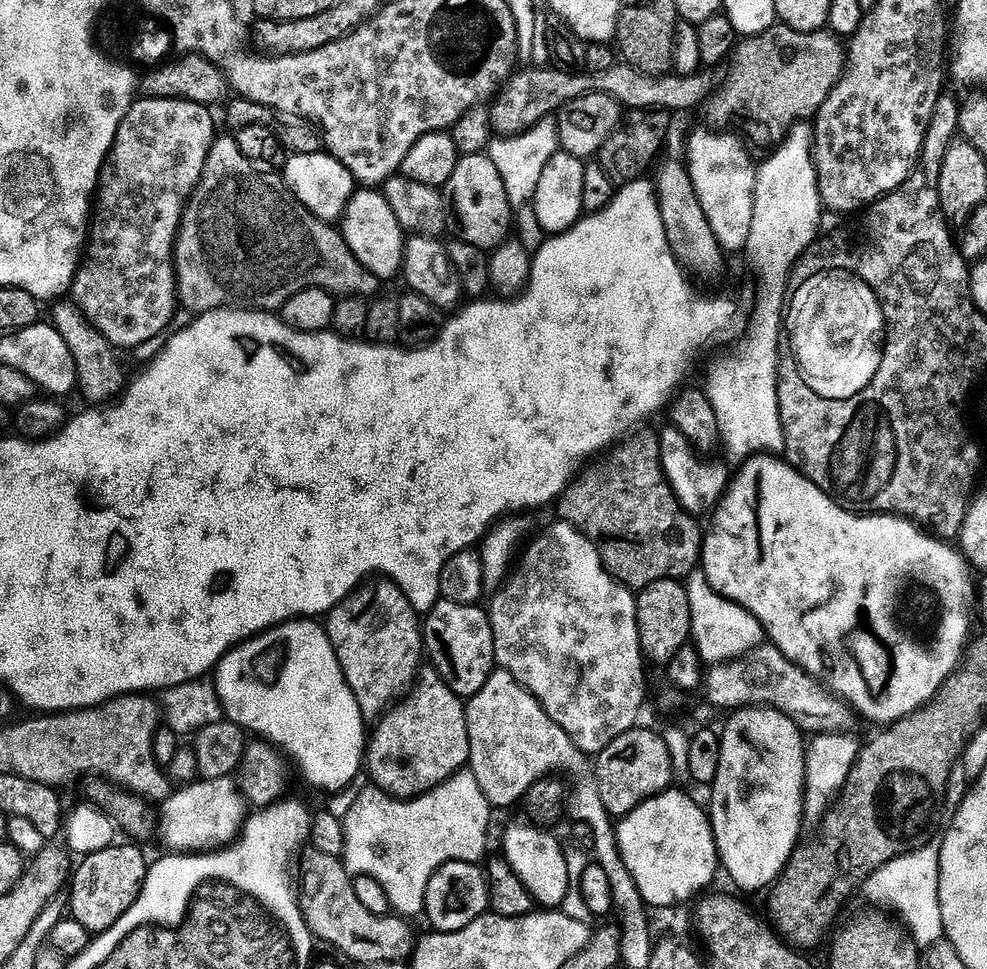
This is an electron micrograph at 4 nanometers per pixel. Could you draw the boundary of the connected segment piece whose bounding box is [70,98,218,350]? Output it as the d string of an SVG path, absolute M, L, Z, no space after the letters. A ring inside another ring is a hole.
M183 98L159 99L137 99L116 128L116 137L112 142L112 149L105 157L105 162L100 169L97 190L94 194L94 209L90 224L90 243L83 249L80 266L76 269L76 275L72 277L72 287L70 289L71 303L92 325L92 329L107 340L113 349L116 350L121 350L120 348L136 348L139 344L148 344L155 336L160 336L164 332L164 224L178 226L182 222L184 207L188 205L192 191L198 186L198 182L202 178L202 170L206 166L206 158L210 154L212 145L218 139L216 120L208 113L211 111L205 105L195 104L192 100Z

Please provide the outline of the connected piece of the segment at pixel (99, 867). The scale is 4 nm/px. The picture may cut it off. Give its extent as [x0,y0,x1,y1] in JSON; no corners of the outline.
[66,842,150,934]

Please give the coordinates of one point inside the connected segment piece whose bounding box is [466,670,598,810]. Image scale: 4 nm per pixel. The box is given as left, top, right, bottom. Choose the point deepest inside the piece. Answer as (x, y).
(514, 745)

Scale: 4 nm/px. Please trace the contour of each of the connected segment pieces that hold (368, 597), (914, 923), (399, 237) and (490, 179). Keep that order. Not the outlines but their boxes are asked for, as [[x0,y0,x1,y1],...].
[[326,578,425,721],[870,842,945,950],[342,190,406,281],[442,155,514,253]]

